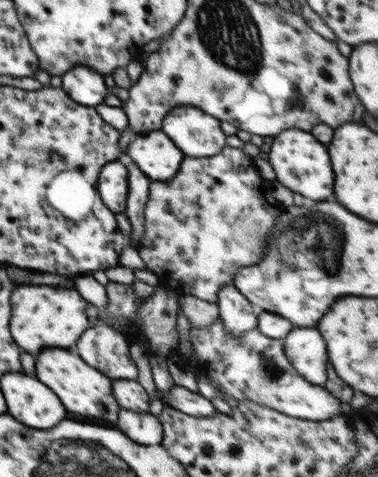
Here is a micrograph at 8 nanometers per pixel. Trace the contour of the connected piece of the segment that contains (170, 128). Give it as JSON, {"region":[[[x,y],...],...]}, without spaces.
{"region":[[[187,105],[172,108],[162,122],[162,131],[182,151],[184,157],[212,157],[222,151],[225,146],[226,134],[220,126],[220,121],[208,116],[200,108]]]}

